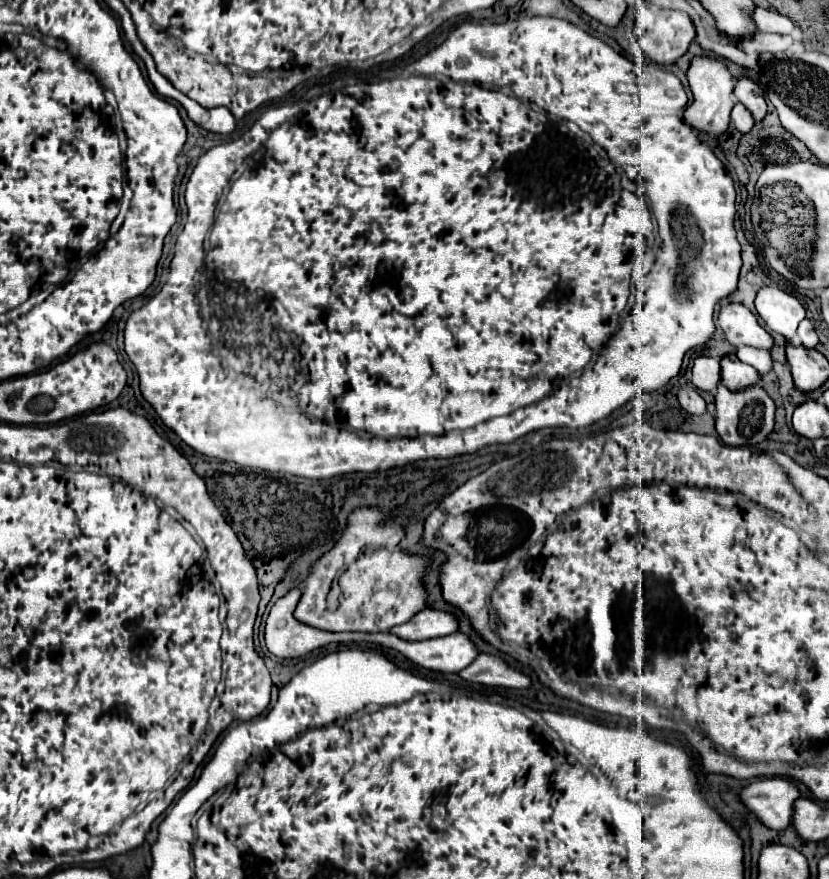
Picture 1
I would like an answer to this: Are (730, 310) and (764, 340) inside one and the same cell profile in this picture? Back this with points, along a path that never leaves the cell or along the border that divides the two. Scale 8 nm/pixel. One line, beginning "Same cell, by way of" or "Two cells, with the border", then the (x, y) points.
Same cell, by way of (743, 327)

